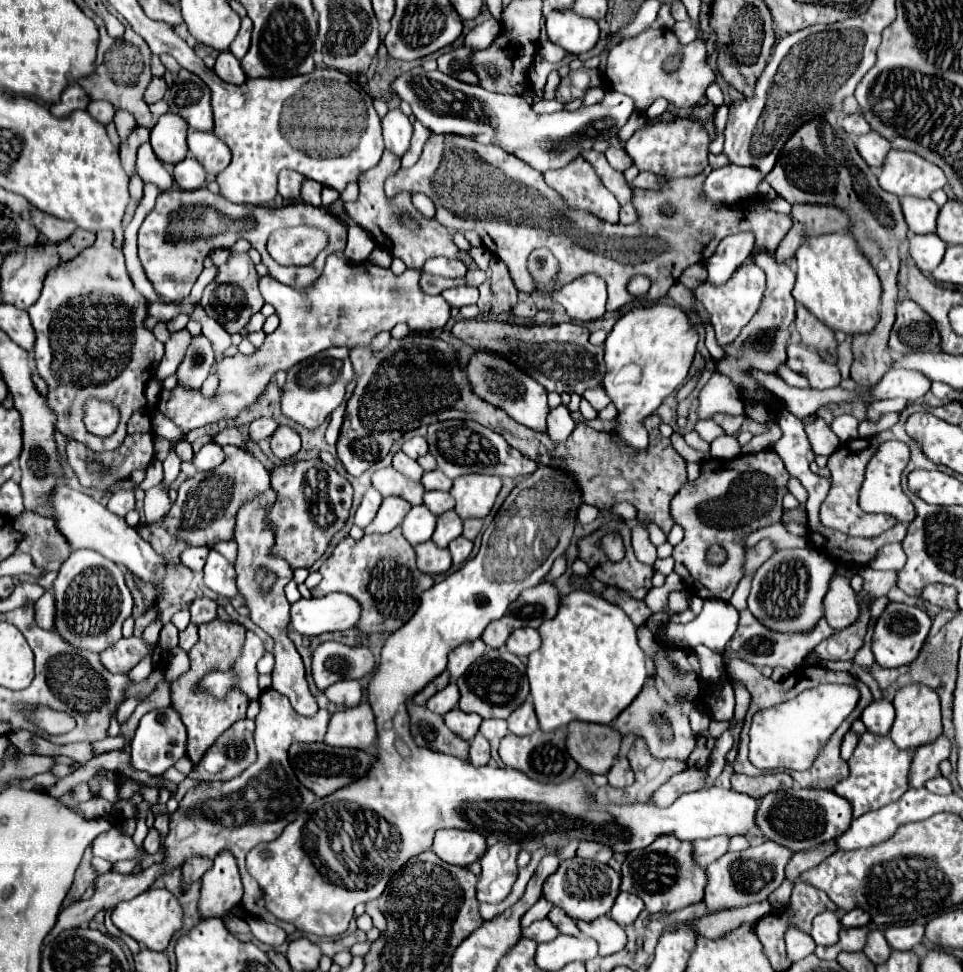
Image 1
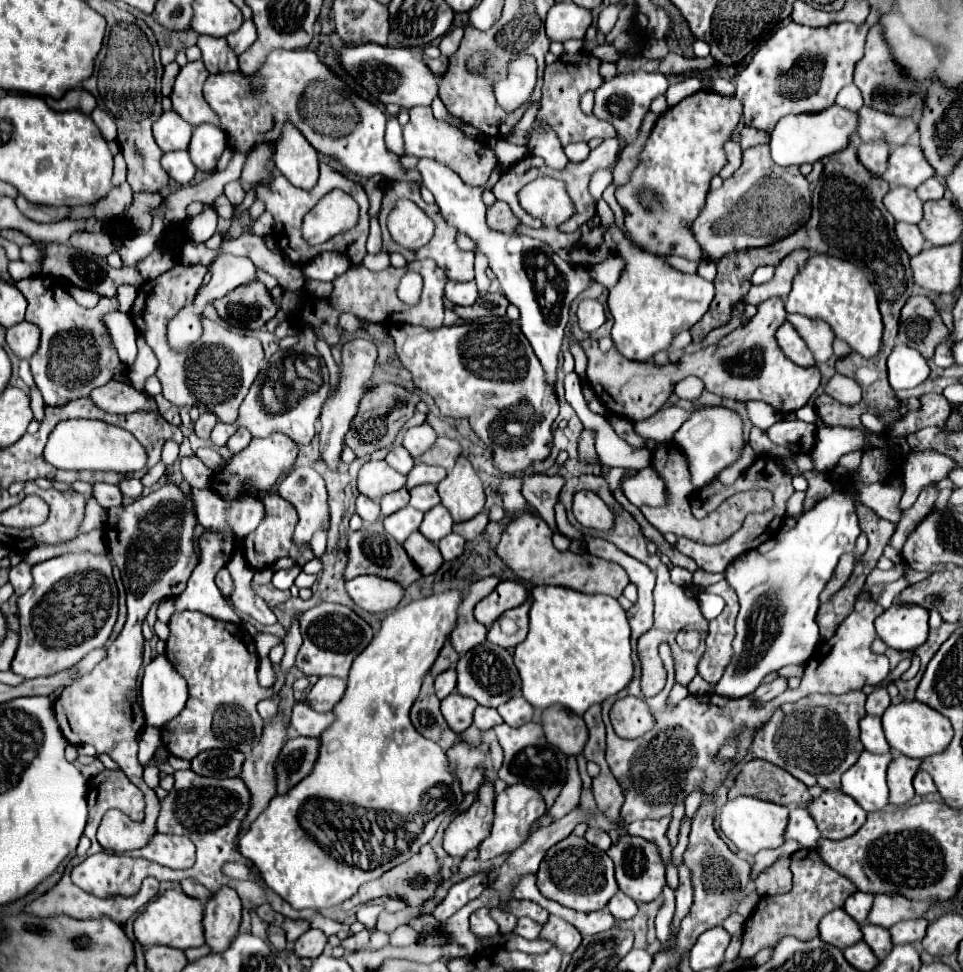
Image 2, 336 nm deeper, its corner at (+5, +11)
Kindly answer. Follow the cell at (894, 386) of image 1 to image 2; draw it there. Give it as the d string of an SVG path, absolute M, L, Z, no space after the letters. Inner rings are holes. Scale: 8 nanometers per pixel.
M898 344L888 358L888 374L894 390L916 388L930 376L930 366L918 350Z

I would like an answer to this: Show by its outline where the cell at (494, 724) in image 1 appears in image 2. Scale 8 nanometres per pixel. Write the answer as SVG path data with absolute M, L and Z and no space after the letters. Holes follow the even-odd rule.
M478 706L474 712L474 726L478 726L480 730L490 730L496 724L502 724L502 716L498 714L496 708L486 708L486 706Z

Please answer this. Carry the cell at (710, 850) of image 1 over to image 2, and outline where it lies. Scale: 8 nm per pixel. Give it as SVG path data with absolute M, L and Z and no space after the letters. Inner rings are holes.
M682 864L678 868L678 874L680 874L680 884L676 888L676 912L674 912L674 918L672 918L672 924L670 924L670 930L672 930L672 936L678 932L678 926L682 922L682 918L688 914L690 906L692 906L692 882L690 882L690 872L686 870L686 866Z

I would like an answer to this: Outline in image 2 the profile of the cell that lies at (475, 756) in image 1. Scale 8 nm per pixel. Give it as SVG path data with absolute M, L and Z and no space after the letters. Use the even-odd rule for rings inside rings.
M456 742L454 748L446 752L446 756L456 770L462 792L464 794L476 792L478 786L482 784L482 770L488 764L486 752L482 752L480 748L470 748L468 744Z

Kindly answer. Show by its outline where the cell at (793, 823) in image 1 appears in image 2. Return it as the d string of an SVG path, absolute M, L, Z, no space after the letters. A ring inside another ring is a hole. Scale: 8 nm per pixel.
M824 790L820 798L808 804L808 810L820 834L830 840L844 840L856 834L866 820L866 812L840 790Z

